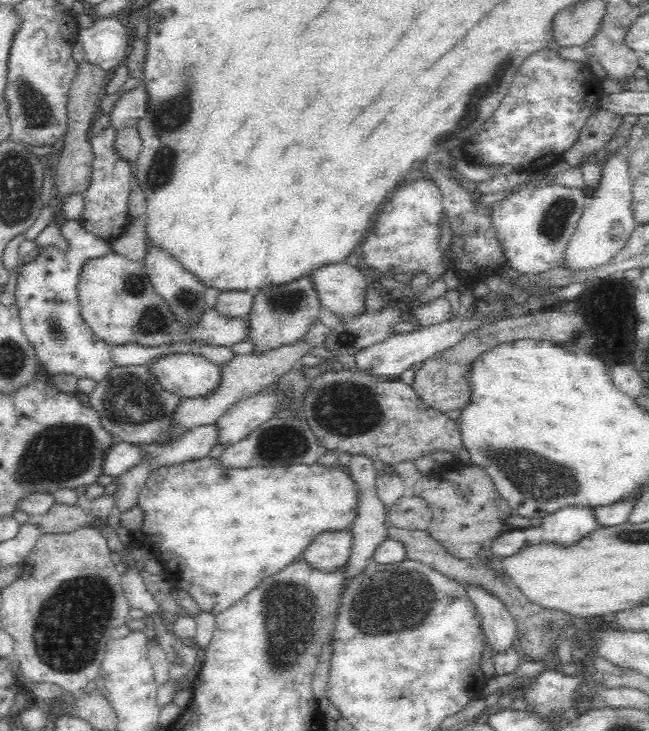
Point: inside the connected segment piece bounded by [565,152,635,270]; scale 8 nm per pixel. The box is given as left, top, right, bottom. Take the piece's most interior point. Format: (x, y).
(604, 226)

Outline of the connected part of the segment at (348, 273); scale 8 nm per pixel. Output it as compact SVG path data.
M348 263L323 266L311 274L315 278L322 309L332 312L339 322L366 313L366 294L371 277L362 267Z

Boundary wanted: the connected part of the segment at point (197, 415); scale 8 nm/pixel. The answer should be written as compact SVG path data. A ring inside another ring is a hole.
M316 321L311 328L312 334L296 343L277 346L258 353L236 354L230 362L220 366L222 384L212 396L206 398L206 400L203 400L203 398L182 399L182 404L178 408L178 418L176 418L176 421L180 423L180 427L184 427L180 434L196 426L214 425L216 420L223 416L236 402L260 393L261 389L270 385L274 379L281 376L288 368L292 368L294 364L297 364L303 355L309 353L311 346L318 345L318 342L324 338L324 332L327 328Z

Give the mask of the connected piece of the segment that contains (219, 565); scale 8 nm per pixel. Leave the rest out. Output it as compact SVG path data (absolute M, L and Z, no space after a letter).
M200 458L193 462L186 462L170 468L164 467L149 474L144 488L141 488L139 505L146 511L146 526L144 530L134 533L134 538L141 543L151 546L153 552L160 552L159 560L167 573L175 578L172 580L174 589L186 590L198 603L199 608L213 615L226 610L233 602L238 602L248 591L254 590L265 578L284 570L295 560L301 559L301 554L308 545L322 533L339 533L349 531L354 525L356 518L360 516L362 507L363 489L359 483L352 478L350 471L336 463L330 465L314 464L289 464L286 466L264 466L256 465L246 468L224 469L215 463L214 459Z

